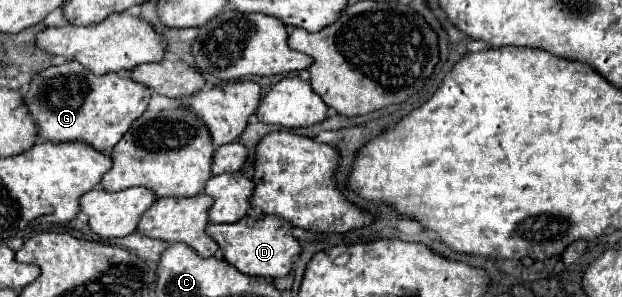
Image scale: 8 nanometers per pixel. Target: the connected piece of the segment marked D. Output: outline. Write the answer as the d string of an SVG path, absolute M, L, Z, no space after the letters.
M267 214L245 216L233 224L209 224L205 232L219 244L225 262L229 262L239 272L245 272L249 276L287 276L293 266L293 258L301 252L299 242L291 236L291 224L285 224L285 220Z

